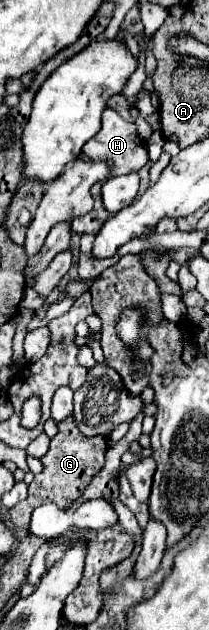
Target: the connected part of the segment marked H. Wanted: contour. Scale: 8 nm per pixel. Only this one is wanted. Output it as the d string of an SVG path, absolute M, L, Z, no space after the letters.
M113 109L103 113L101 131L83 145L83 155L91 161L103 161L111 169L111 175L139 171L149 161L135 125L119 117Z

